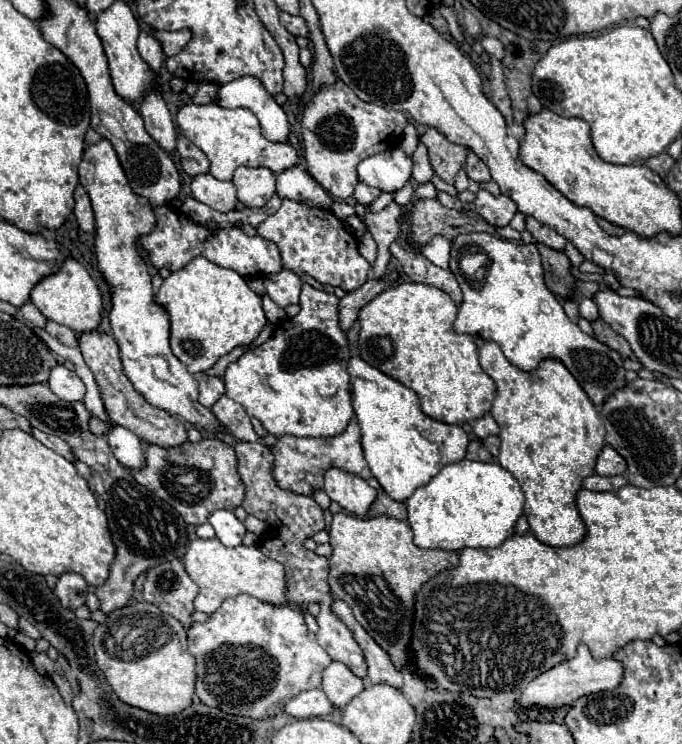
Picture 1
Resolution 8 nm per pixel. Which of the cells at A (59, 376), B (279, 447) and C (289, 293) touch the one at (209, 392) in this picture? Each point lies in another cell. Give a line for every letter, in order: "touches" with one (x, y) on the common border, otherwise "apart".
A: apart
B: apart
C: apart

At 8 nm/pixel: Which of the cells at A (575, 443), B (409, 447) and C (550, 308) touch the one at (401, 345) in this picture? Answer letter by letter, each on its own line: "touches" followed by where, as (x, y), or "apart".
A: touches (488, 375)
B: touches (406, 387)
C: touches (459, 333)

